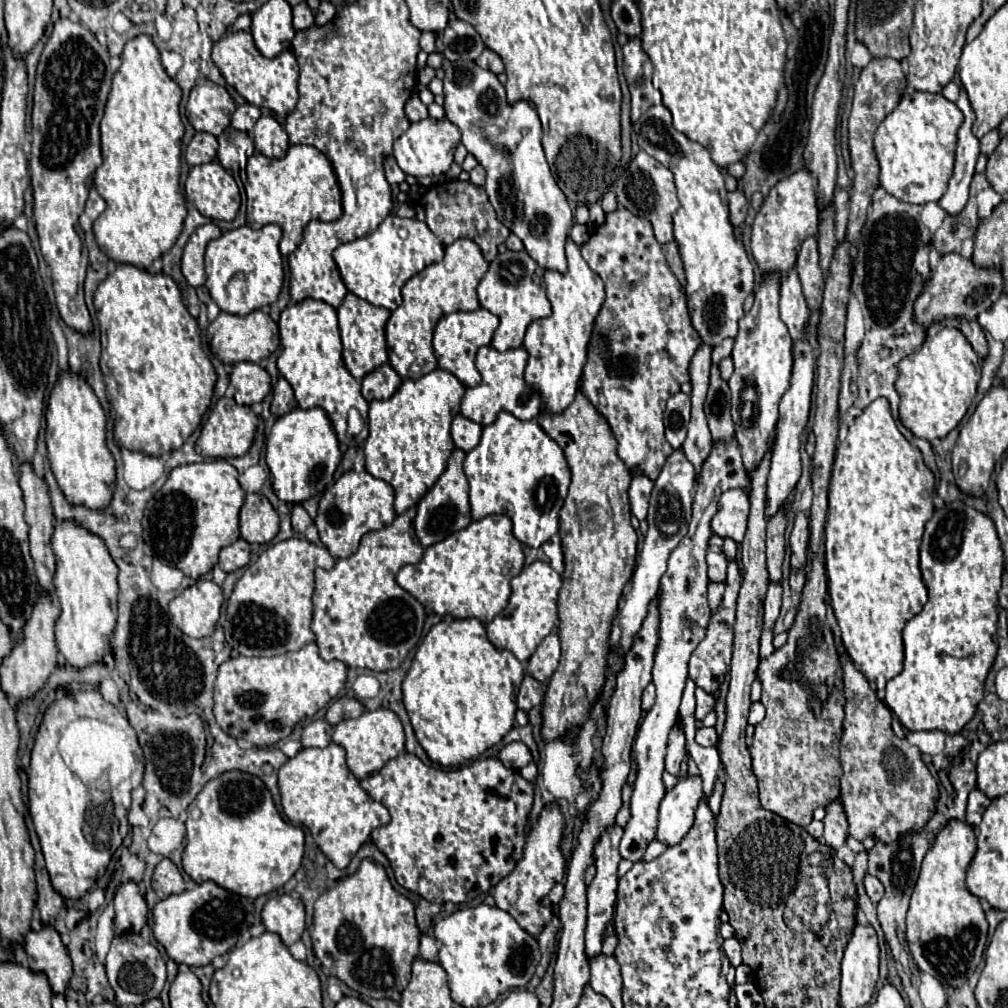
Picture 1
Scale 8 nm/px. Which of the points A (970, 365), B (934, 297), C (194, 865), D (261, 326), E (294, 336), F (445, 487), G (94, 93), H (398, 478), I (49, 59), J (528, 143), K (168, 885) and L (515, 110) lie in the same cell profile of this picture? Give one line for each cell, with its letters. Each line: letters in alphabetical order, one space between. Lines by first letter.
A
B
C
D
E
F
G I
H
J L
K

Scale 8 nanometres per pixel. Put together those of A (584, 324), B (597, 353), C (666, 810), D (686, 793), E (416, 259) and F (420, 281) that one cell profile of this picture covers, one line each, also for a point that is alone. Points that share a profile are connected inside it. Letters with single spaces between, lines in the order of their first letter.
A
B
C D
E
F

